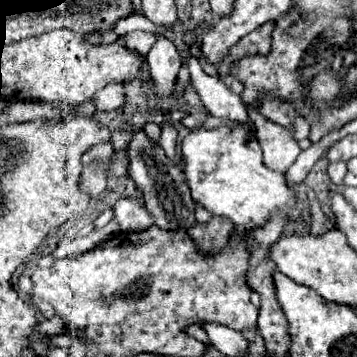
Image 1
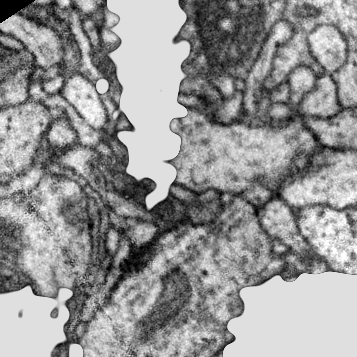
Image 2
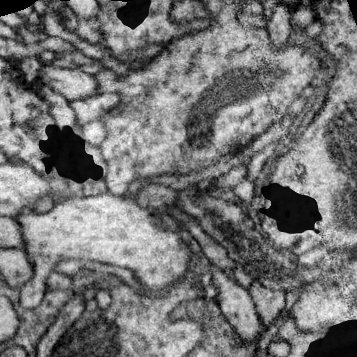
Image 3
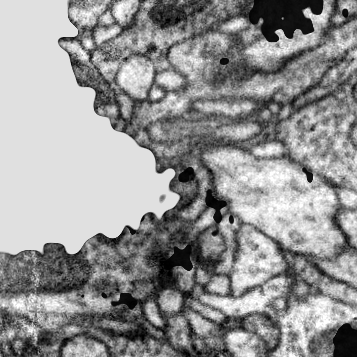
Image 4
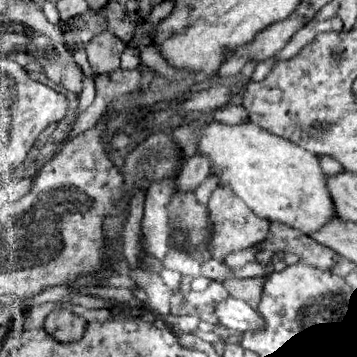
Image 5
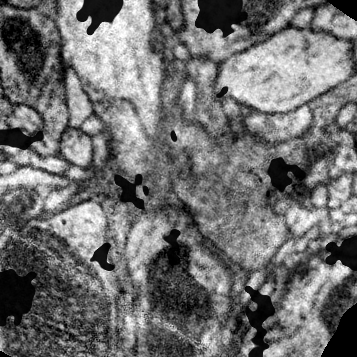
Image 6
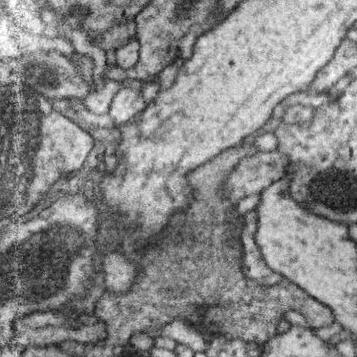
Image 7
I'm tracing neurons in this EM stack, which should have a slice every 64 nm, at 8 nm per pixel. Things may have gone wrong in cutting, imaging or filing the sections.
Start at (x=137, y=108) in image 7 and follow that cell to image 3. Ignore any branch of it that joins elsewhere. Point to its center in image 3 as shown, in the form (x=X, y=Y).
(x=235, y=305)

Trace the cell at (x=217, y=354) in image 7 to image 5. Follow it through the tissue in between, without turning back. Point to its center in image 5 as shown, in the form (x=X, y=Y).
(x=213, y=296)

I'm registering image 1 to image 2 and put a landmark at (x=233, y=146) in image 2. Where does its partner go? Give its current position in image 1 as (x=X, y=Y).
(x=267, y=190)

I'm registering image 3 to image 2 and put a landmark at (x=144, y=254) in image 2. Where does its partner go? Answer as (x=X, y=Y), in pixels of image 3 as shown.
(x=222, y=157)

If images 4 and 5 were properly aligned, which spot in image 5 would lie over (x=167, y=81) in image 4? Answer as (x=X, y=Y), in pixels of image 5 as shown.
(x=135, y=52)

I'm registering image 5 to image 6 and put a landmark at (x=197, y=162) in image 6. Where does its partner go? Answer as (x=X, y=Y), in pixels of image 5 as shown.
(x=163, y=165)

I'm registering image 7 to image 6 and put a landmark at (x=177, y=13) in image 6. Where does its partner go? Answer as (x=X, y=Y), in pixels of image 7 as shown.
(x=291, y=118)

